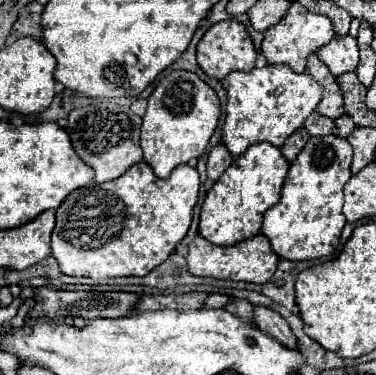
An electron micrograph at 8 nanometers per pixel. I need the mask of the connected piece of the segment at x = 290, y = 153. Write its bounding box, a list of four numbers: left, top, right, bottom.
[280,129,310,161]

